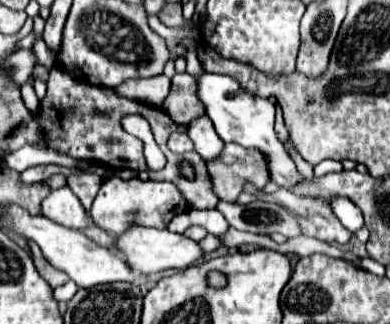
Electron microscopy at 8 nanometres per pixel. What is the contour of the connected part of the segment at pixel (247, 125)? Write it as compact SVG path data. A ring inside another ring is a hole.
M186 38L186 40L182 40L182 44L188 48L188 54L186 54L188 68L186 70L192 76L196 76L196 80L198 80L198 98L202 100L202 104L206 108L206 116L214 122L214 128L216 128L218 136L224 142L238 142L244 148L262 150L268 156L272 182L280 184L282 188L292 188L294 184L298 184L302 180L302 176L296 172L296 166L292 164L292 158L286 154L284 146L280 144L280 140L274 134L274 104L268 98L250 96L230 76L202 72L202 66L198 64L198 58L194 54L196 52L196 46L194 46L196 40Z

